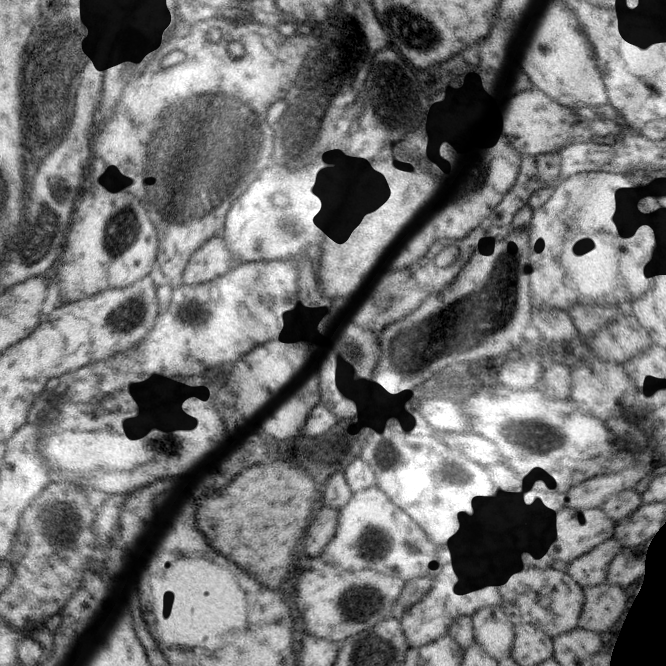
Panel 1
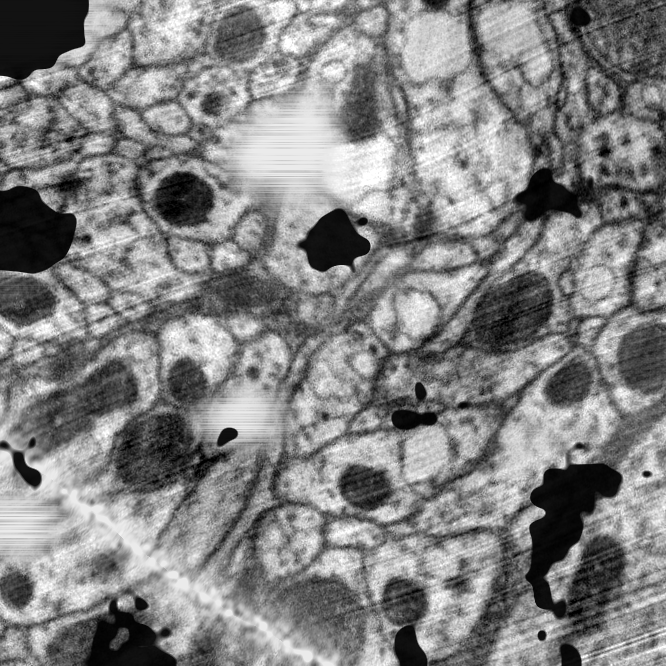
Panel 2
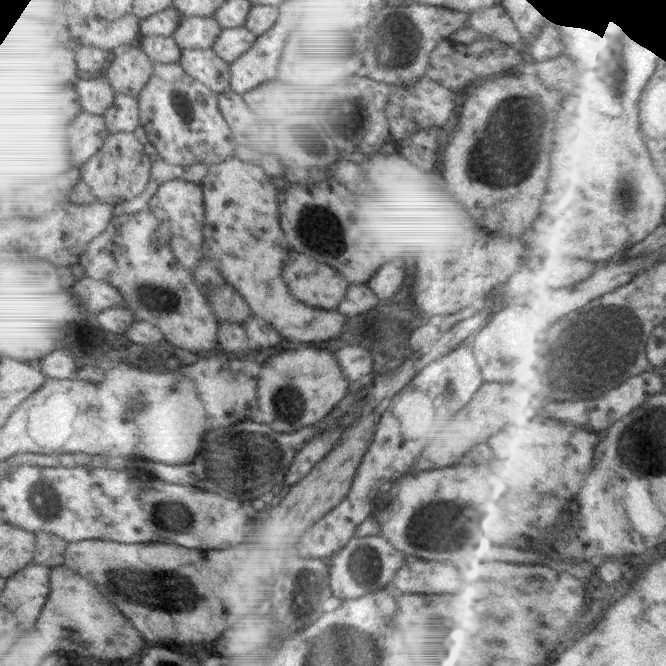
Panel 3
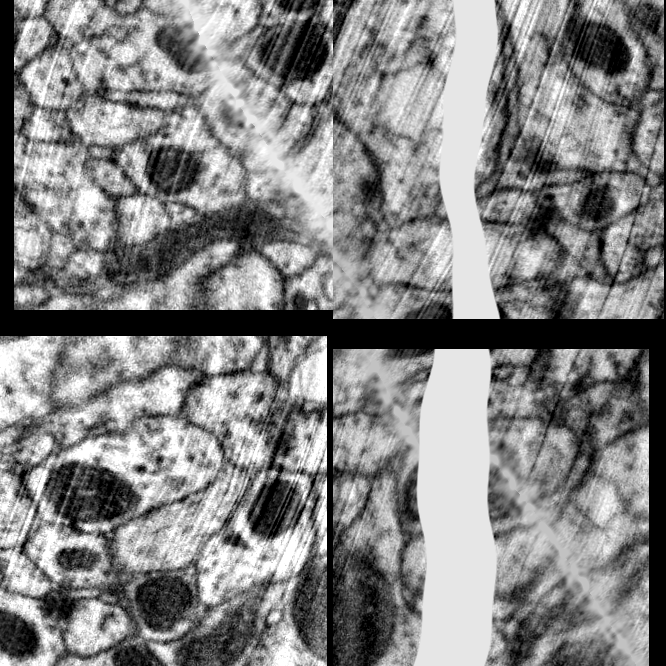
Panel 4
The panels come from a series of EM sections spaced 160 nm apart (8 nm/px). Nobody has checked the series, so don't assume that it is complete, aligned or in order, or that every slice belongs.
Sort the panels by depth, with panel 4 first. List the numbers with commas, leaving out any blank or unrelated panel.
4, 1, 2, 3

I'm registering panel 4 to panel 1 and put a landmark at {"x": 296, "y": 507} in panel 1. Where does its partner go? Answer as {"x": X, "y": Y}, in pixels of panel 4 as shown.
{"x": 318, "y": 170}

